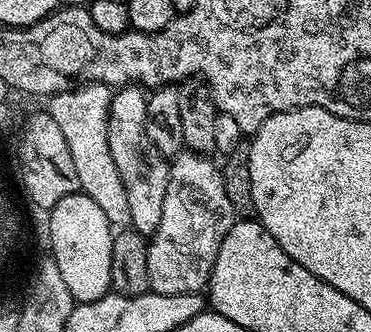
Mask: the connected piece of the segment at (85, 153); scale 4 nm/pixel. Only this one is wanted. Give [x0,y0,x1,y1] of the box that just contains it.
[49,83,131,229]

